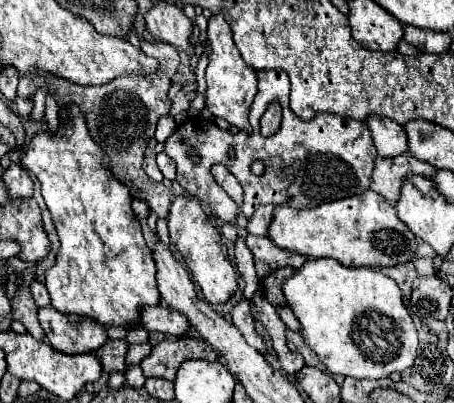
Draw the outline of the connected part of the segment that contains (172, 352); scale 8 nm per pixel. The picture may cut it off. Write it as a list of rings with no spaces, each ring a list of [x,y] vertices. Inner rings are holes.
[[[167,338],[153,346],[151,354],[141,360],[141,370],[145,376],[173,380],[177,366],[191,358],[217,360],[217,352],[201,338]]]

